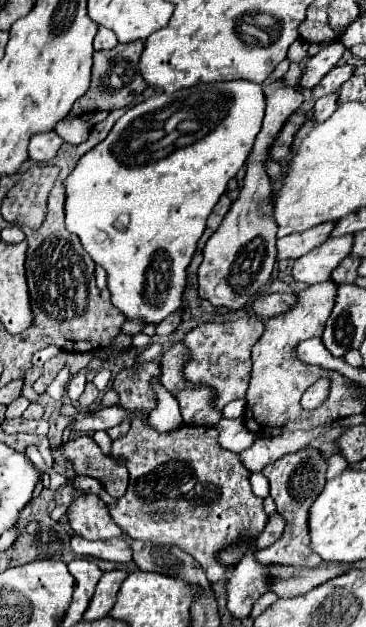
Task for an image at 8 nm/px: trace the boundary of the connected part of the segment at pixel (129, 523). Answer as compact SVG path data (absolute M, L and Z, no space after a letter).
M149 361L149 363L137 363L135 367L125 367L125 369L121 369L119 373L117 373L117 377L115 377L115 381L113 381L113 385L111 385L111 389L119 395L119 405L121 407L125 407L125 409L133 409L133 411L147 411L143 417L133 417L133 423L131 423L131 429L129 429L129 433L125 435L125 437L119 437L119 439L115 439L113 441L113 453L115 455L123 455L125 459L127 459L127 463L125 463L125 467L129 469L129 489L127 489L127 493L121 497L121 499L117 499L115 501L115 505L109 509L109 513L111 513L111 517L113 517L113 521L129 535L129 537L133 537L133 539L141 539L141 541L151 541L151 543L163 543L163 545L177 545L177 547L181 547L183 551L187 551L201 567L203 567L203 571L207 573L207 579L211 581L211 583L215 583L215 581L219 581L219 579L223 579L225 577L225 573L227 571L231 571L233 567L225 567L225 565L221 565L219 561L217 561L217 553L221 551L221 549L225 549L227 545L231 545L231 543L235 543L235 541L239 541L239 539L243 539L245 535L249 537L249 539L255 539L257 535L259 535L259 531L263 531L263 527L265 527L265 523L267 523L267 515L265 515L265 511L263 511L263 499L257 499L255 495L253 495L253 491L251 491L251 485L249 485L249 471L243 467L243 463L239 461L239 455L235 455L235 453L231 453L231 451L227 451L227 449L223 449L221 445L219 445L219 441L217 441L217 435L219 435L219 431L215 429L215 427L193 427L193 425L181 425L181 427L177 427L177 429L173 429L173 431L169 431L169 433L159 433L159 431L155 431L151 425L149 425L149 413L157 407L157 397L155 397L155 393L153 393L153 381L155 379L159 379L161 377L161 365L159 365L159 361Z

